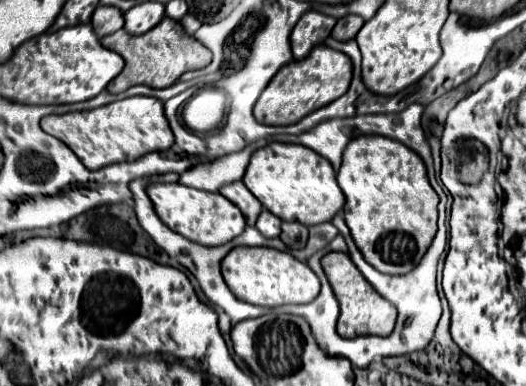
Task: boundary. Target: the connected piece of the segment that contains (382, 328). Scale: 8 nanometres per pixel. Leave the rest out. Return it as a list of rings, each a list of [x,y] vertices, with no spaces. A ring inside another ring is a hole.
[[[331,251],[321,259],[321,265],[323,265],[325,275],[333,287],[333,293],[341,305],[341,315],[337,321],[337,333],[341,337],[357,337],[357,335],[385,337],[393,331],[395,319],[397,319],[397,309],[367,283],[367,279],[359,273],[359,269],[355,267],[355,263],[349,259],[347,253]]]

